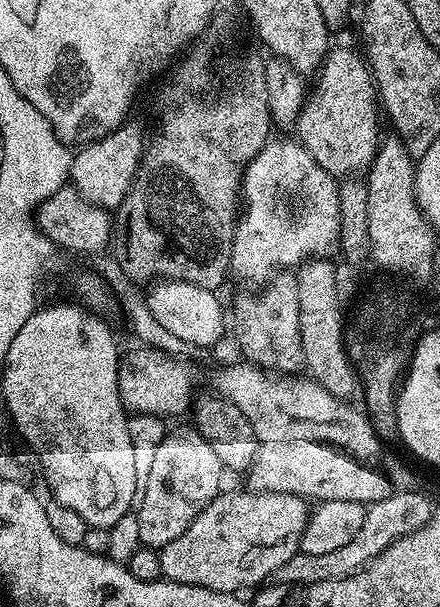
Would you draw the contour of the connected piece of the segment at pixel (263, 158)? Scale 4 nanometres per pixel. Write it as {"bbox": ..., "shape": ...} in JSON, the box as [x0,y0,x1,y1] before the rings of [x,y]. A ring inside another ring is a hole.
{"bbox":[229,138,340,283],"shape":[[[296,138],[277,139],[266,143],[263,150],[249,162],[245,168],[245,178],[241,181],[240,194],[243,196],[243,206],[239,211],[239,218],[236,220],[233,229],[233,248],[231,249],[231,261],[229,262],[229,270],[232,278],[238,279],[241,283],[265,283],[272,277],[276,271],[281,271],[284,267],[300,268],[303,263],[310,260],[316,260],[318,257],[329,257],[334,250],[338,250],[338,239],[340,237],[340,193],[338,191],[338,180],[332,175],[328,175],[315,161],[315,157],[298,141]]]}

